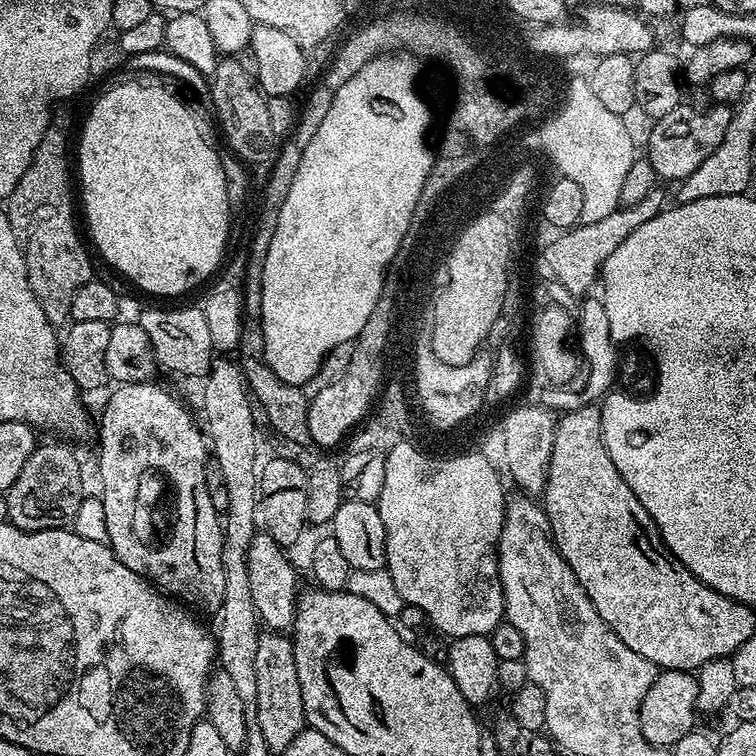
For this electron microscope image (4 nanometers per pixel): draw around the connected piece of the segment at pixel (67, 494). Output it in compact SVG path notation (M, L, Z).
M41 443L30 454L26 466L22 466L22 474L6 490L8 498L7 523L27 532L50 530L51 528L68 528L78 514L78 506L85 498L84 476L80 473L80 460L64 444Z

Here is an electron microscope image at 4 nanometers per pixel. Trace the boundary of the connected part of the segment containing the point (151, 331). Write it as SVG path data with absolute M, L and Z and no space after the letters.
M203 307L196 308L148 308L138 322L150 338L152 355L157 365L168 372L177 372L180 376L207 377L212 366L214 349L210 342L210 330L206 326L206 314Z

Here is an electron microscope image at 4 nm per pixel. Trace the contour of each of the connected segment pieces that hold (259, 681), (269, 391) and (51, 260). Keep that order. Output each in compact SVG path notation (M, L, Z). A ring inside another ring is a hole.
M261 631L254 662L254 678L256 679L254 719L262 728L263 737L271 752L283 754L290 746L290 742L294 742L294 738L298 738L298 734L306 727L302 685L298 683L298 666L294 663L294 646L283 631Z
M245 319L244 321L244 329L238 349L238 363L241 372L244 373L244 382L248 386L249 393L254 397L262 416L262 411L264 411L269 426L278 435L285 436L290 443L305 443L307 445L311 441L307 417L309 393L303 387L282 382L282 378L278 378L278 374L274 374L274 370L270 370L270 366L264 360L264 335L259 320Z
M53 118L48 121L42 142L38 142L30 166L26 166L26 174L22 174L18 186L6 197L8 221L24 252L30 290L34 290L34 298L38 298L42 314L46 314L54 326L63 325L69 319L70 302L74 302L76 288L94 276L92 260L76 229L78 212L72 209L74 168L68 165L68 131L71 128L68 120Z

